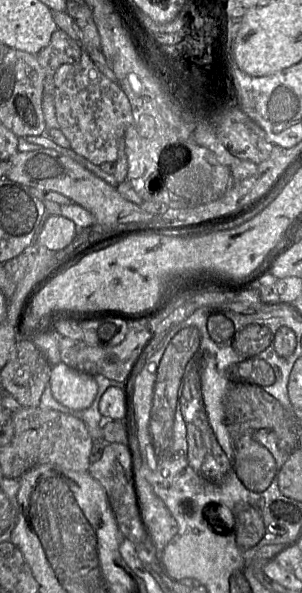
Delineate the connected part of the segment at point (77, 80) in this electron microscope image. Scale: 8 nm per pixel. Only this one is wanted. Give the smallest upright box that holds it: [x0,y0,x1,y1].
[53,47,133,166]

